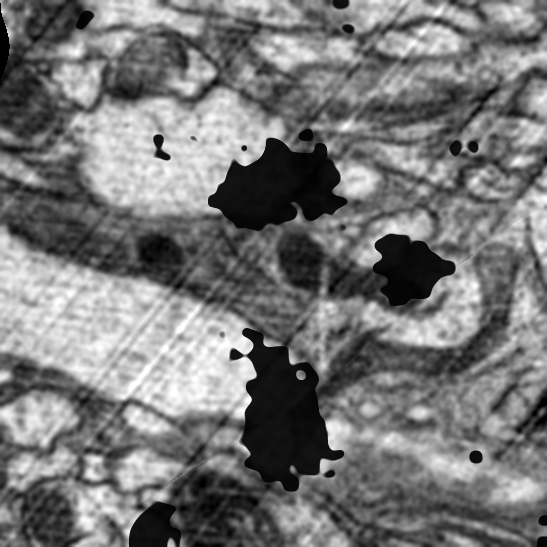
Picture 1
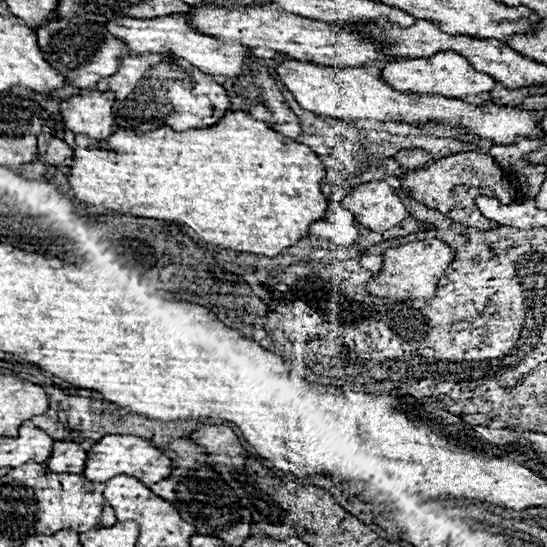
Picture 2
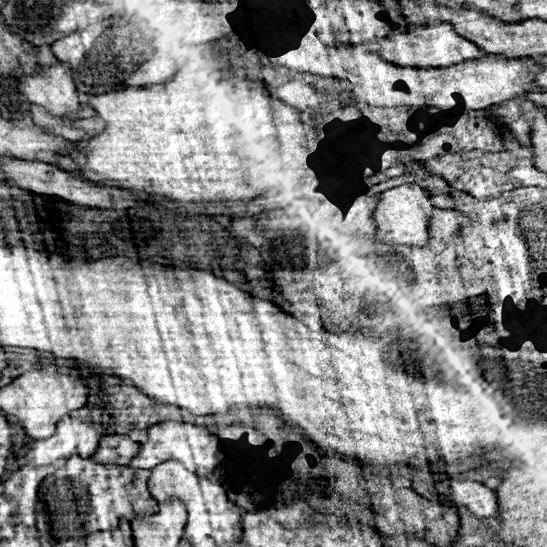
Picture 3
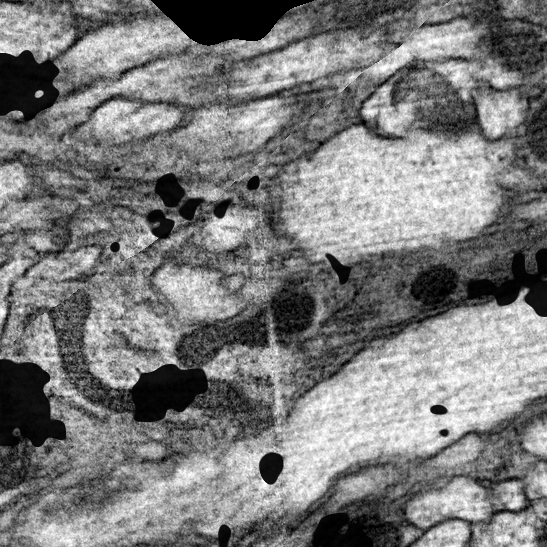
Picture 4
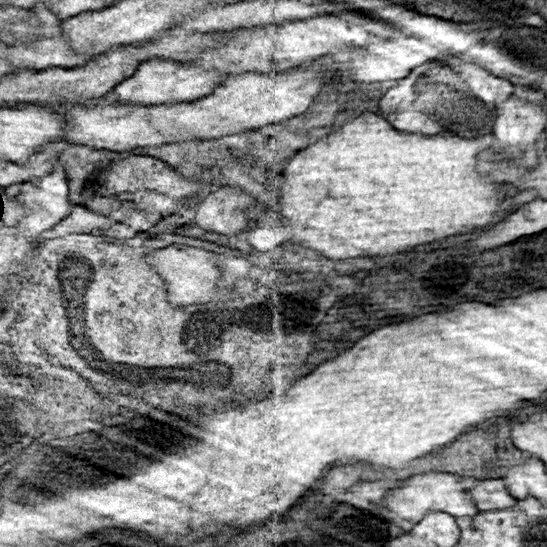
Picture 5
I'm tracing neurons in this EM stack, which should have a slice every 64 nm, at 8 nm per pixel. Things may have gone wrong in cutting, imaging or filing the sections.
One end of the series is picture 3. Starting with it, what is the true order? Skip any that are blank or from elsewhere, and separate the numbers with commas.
3, 5, 2, 4, 1

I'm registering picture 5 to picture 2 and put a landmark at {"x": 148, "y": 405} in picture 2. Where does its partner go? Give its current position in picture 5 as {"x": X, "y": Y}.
{"x": 414, "y": 444}

